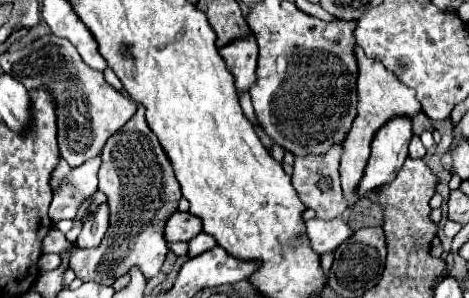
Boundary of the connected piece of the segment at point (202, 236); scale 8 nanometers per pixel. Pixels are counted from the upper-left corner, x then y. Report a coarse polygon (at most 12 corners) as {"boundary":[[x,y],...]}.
{"boundary":[[200,232],[188,242],[188,256],[198,256],[216,246],[210,234]]}

